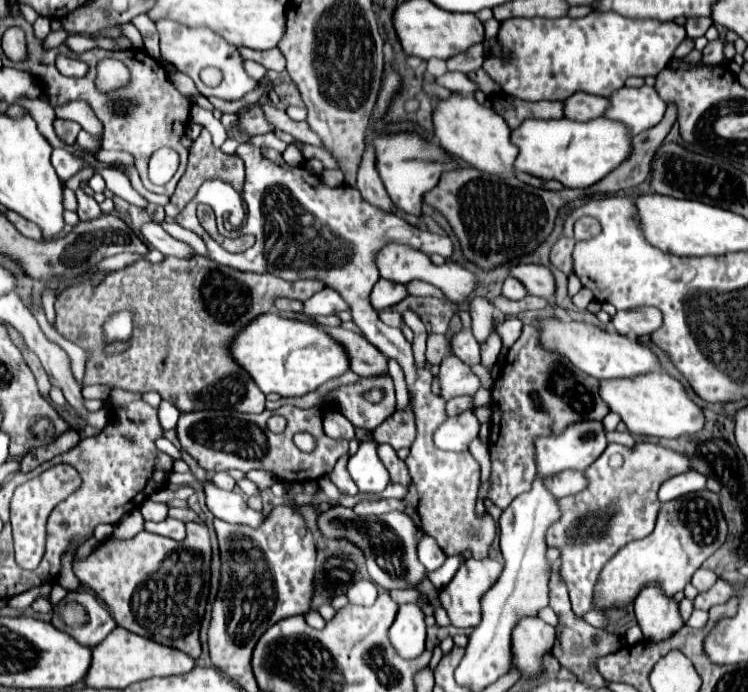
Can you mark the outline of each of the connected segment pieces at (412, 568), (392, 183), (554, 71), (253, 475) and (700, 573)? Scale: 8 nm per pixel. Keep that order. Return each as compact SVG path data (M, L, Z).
M332 506L326 512L320 514L316 520L318 528L324 538L328 540L348 540L354 546L358 546L368 562L368 574L374 580L374 584L382 586L384 590L394 588L414 588L426 574L424 566L416 558L416 526L412 526L412 520L406 514L400 512L388 512L382 516L358 516L352 508L344 506Z
M418 134L376 136L372 144L376 148L376 168L380 172L384 188L392 202L406 214L418 216L418 204L422 202L422 196L436 186L440 174L444 170L458 168L454 162L450 162L450 156L440 146L422 140Z
M590 12L584 18L510 18L500 24L498 40L512 54L512 66L504 66L504 62L496 62L496 58L484 60L484 72L502 86L502 90L514 98L526 102L538 100L566 100L576 92L588 92L610 98L612 92L620 90L630 76L656 76L664 70L678 44L686 38L684 26L674 22L660 22L654 18L628 18L616 12Z
M251 470L245 474L245 477L257 484L259 489L268 488L277 480L273 473L264 470Z
M698 568L696 572L694 572L694 576L692 576L692 584L698 588L698 592L704 592L708 586L712 586L714 582L716 582L716 574L712 572L712 570L708 570L708 568Z

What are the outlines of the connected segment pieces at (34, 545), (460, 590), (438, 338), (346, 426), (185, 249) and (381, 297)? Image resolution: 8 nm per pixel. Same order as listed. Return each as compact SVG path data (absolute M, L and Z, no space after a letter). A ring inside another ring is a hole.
M58 464L38 477L28 480L16 488L10 510L12 510L12 532L14 532L14 550L16 550L16 564L24 570L38 568L40 560L46 552L46 523L52 508L62 502L72 490L80 486L78 474L72 466ZM64 496L64 498L62 498Z
M468 558L468 560L464 560L464 564L456 572L456 576L440 592L440 602L442 602L444 610L448 612L452 626L468 630L468 628L474 628L480 622L480 598L484 596L484 592L490 590L492 582L500 576L500 570L502 570L502 564L498 564L490 558L484 558L484 560Z
M430 334L428 336L428 362L430 364L440 364L442 358L446 356L446 350L448 350L448 344L446 344L446 338L442 334Z
M336 411L325 413L323 417L323 429L325 434L332 438L345 438L349 441L356 439L355 427L347 418Z
M146 222L140 226L138 230L138 238L148 246L148 248L156 248L158 252L162 252L164 256L178 256L178 258L190 258L194 254L194 250L184 244L174 240L170 234L166 234L162 230L160 224L156 222Z
M380 278L374 288L372 288L372 294L370 294L370 302L376 310L384 310L384 308L390 308L394 304L398 304L402 298L406 298L406 288L400 286L400 284L394 284L394 282L388 282L384 278Z

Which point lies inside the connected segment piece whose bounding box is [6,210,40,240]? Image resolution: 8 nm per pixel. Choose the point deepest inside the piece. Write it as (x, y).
(25, 228)

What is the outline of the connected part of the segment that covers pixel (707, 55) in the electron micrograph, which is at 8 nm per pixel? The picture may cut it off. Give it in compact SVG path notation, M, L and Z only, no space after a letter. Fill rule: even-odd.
M724 32L720 34L720 38L718 38L716 42L708 42L708 46L702 50L702 60L696 64L696 68L722 64L722 62L724 62L724 56L722 56L722 42L724 42Z

